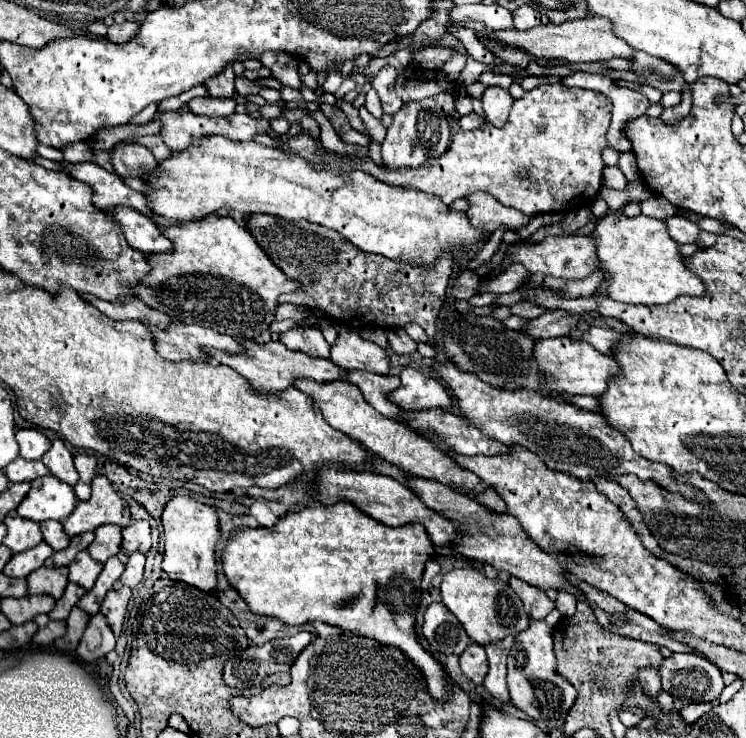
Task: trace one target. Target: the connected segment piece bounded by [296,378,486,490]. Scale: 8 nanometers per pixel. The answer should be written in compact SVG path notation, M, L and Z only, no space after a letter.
M300 378L296 382L296 388L302 390L304 394L308 394L322 410L326 422L348 434L350 438L364 442L364 446L368 446L370 452L374 452L376 456L380 456L382 460L396 464L398 468L402 468L404 472L412 474L412 476L420 476L420 478L432 478L438 480L446 486L462 486L468 490L484 490L486 484L472 472L464 470L462 466L458 466L448 454L440 452L434 444L430 444L426 438L418 436L414 430L410 430L408 426L400 426L398 422L392 422L390 418L384 418L380 412L376 412L360 394L358 386L348 384L346 380L342 382L328 382L328 384L320 384L320 382L312 382L312 380L304 380Z

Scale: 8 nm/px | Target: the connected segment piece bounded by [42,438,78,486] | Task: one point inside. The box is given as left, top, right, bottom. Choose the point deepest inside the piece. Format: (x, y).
(59, 459)

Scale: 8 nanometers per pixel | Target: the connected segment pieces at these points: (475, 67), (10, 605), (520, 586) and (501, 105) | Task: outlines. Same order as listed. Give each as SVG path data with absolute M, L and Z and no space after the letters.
M468 56L466 66L458 78L458 83L468 86L476 82L480 74L485 71L499 73L496 68L490 68L490 66L486 66L485 64L477 62L471 56Z
M24 596L24 598L2 598L2 614L12 622L12 624L22 624L32 620L34 616L42 612L50 612L54 608L56 600L52 596Z
M510 578L510 586L524 602L524 610L532 620L544 620L554 608L554 602L544 594L544 590L530 586L528 582L520 582L520 578Z
M488 86L482 96L484 114L490 120L492 126L504 126L508 122L508 114L512 110L512 98L510 92L498 86Z

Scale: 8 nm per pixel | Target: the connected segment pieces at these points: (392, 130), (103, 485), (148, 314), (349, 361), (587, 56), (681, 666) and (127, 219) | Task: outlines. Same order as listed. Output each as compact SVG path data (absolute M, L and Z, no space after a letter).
M432 98L408 102L394 114L394 122L388 128L386 140L382 142L382 158L388 170L418 168L430 158L440 158L448 150L448 142L450 126L438 104Z
M106 476L92 480L92 496L86 502L78 502L74 512L64 520L64 532L76 536L92 532L102 524L116 524L126 528L130 524L128 504L116 494Z
M82 296L88 300L92 306L96 306L100 312L110 316L112 320L138 320L138 322L148 322L150 326L170 326L174 320L168 318L168 314L160 314L160 310L152 310L138 298L120 298L118 302L106 302L90 296Z
M340 328L336 342L330 348L330 360L348 370L368 370L376 374L388 374L390 362L386 350L360 338L352 328Z
M582 18L570 20L564 24L546 24L526 32L520 30L500 30L500 32L486 32L488 38L500 40L508 46L518 46L532 56L546 56L546 58L562 58L568 62L598 62L598 60L612 60L612 58L632 58L636 50L628 46L622 38L612 34L612 22L608 18Z
M672 654L672 658L666 658L662 662L660 676L662 676L662 690L676 698L674 706L678 710L682 706L688 706L688 704L694 704L694 702L718 700L718 696L724 688L720 670L712 662L708 662L706 658L702 658L698 654Z
M118 206L110 214L120 224L122 232L132 248L136 248L144 254L164 254L164 252L172 250L172 242L168 238L164 238L162 230L150 218L144 218L144 214L136 212L132 208L126 208L126 206Z

